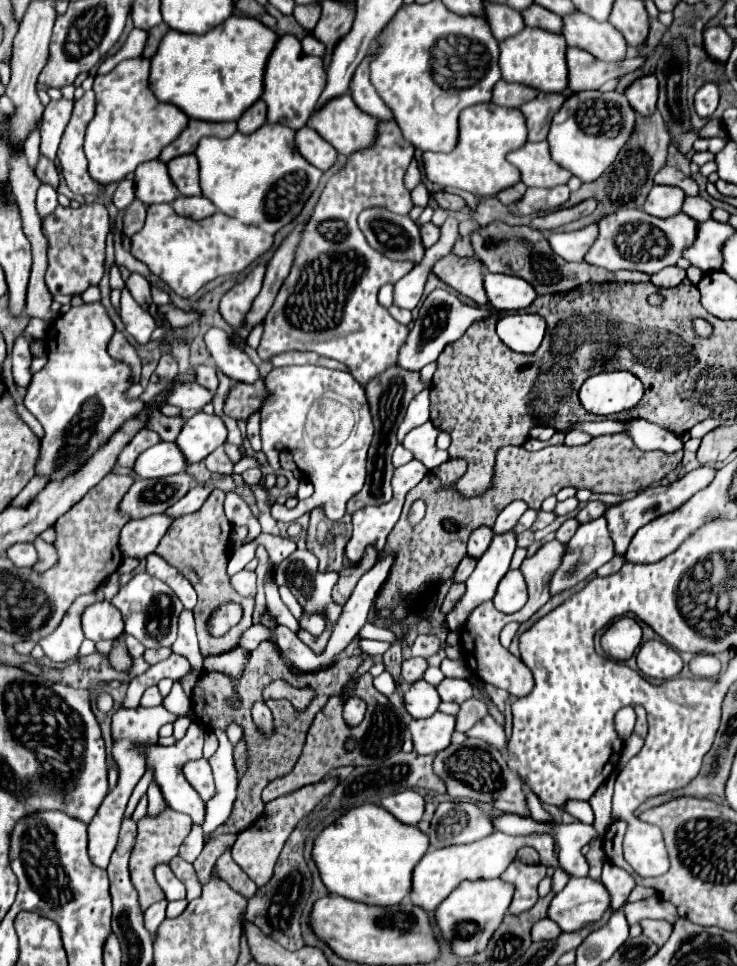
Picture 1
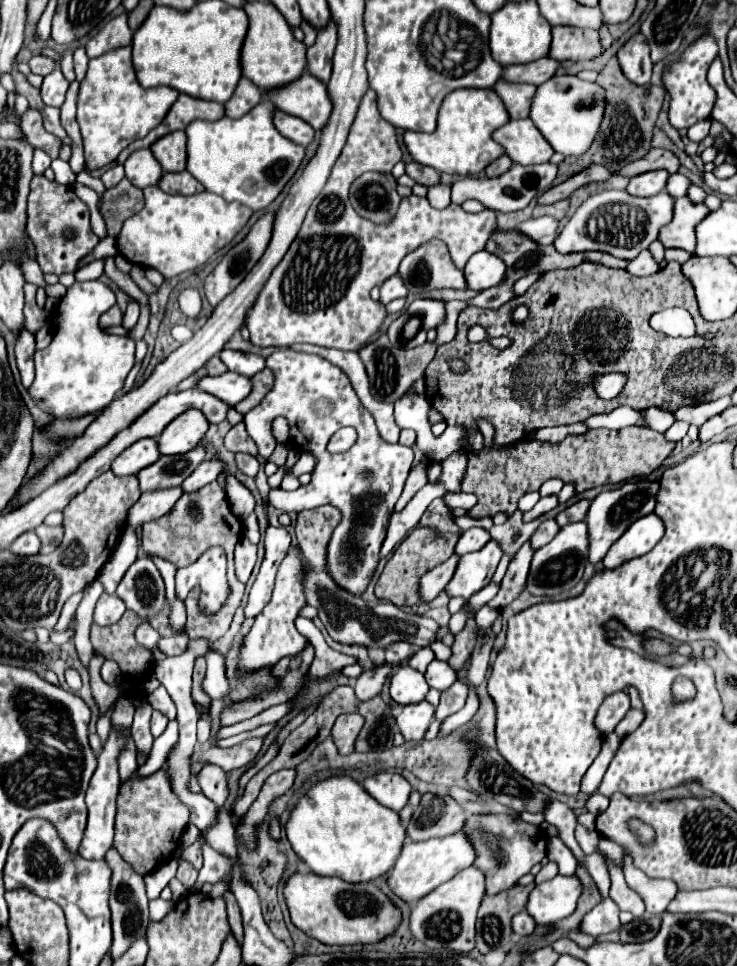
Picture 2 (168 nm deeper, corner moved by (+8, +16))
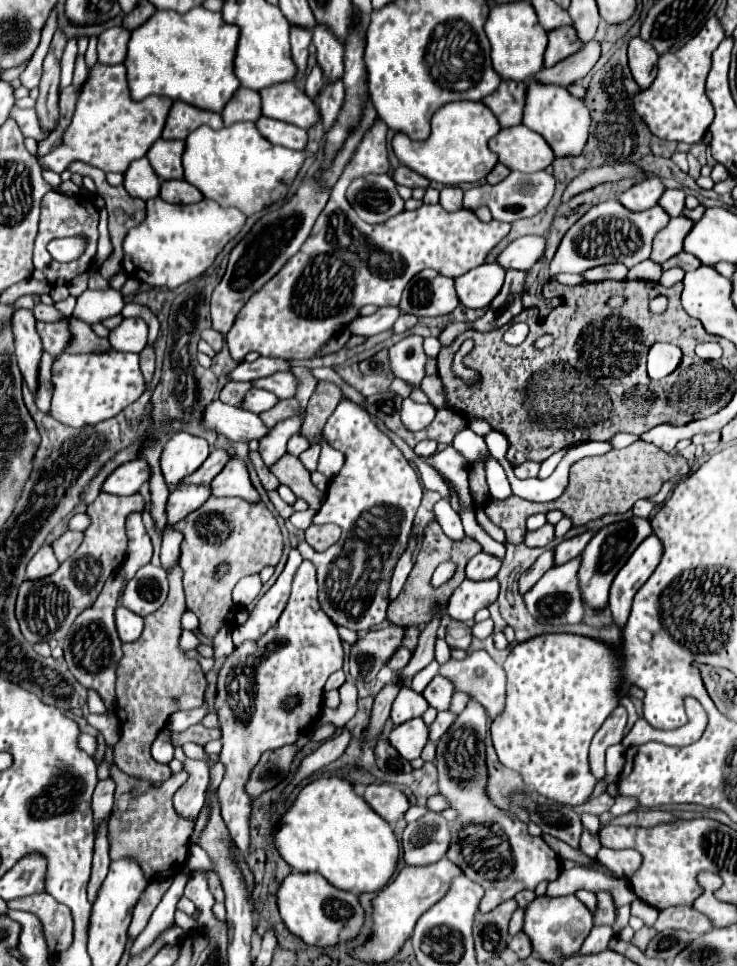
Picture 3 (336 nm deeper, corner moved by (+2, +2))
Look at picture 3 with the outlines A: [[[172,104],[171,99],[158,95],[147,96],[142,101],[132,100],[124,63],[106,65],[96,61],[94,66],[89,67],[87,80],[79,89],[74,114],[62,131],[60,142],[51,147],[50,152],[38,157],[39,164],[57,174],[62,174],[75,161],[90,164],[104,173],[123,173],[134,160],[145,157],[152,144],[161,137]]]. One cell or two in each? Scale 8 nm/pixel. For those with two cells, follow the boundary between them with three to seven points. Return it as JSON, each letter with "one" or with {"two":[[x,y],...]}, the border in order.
{"A":"one"}

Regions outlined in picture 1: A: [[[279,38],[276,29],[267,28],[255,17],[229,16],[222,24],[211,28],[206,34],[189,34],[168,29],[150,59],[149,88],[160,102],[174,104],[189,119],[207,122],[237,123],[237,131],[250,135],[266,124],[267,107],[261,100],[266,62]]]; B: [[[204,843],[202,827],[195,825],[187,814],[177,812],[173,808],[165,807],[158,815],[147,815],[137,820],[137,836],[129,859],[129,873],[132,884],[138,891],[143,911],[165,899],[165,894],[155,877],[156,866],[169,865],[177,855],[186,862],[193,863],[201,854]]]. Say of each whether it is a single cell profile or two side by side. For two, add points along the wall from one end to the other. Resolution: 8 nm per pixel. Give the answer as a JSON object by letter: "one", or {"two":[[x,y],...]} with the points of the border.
{"A":{"two":[[260,99],[254,101],[239,116],[236,122]]},"B":{"two":[[194,824],[179,845],[179,854]]}}

